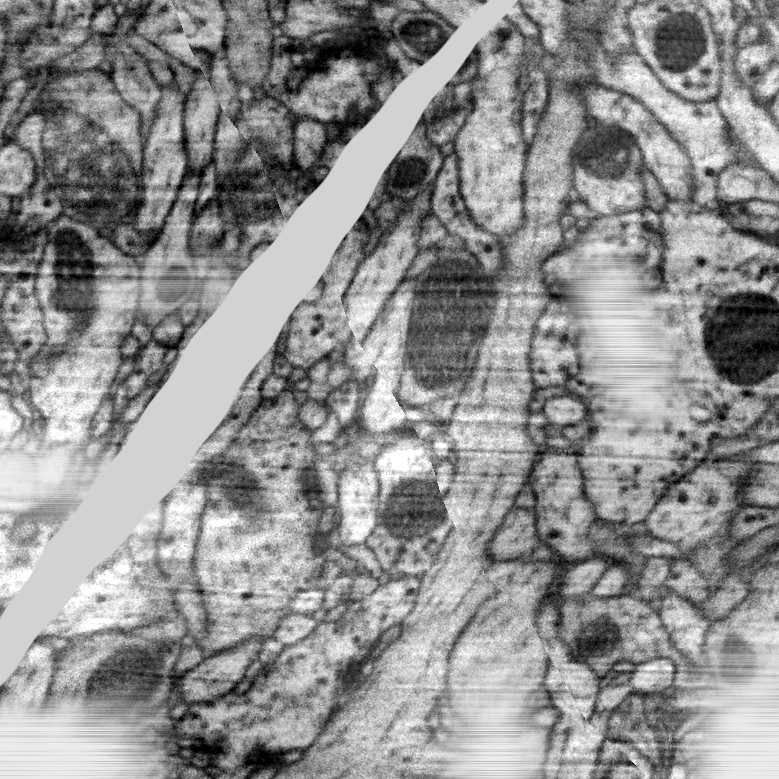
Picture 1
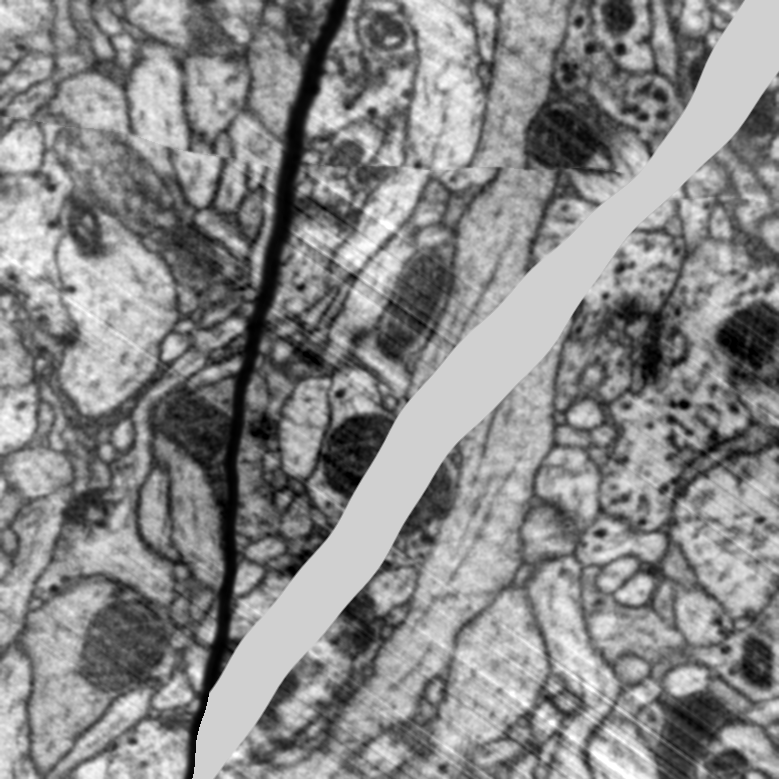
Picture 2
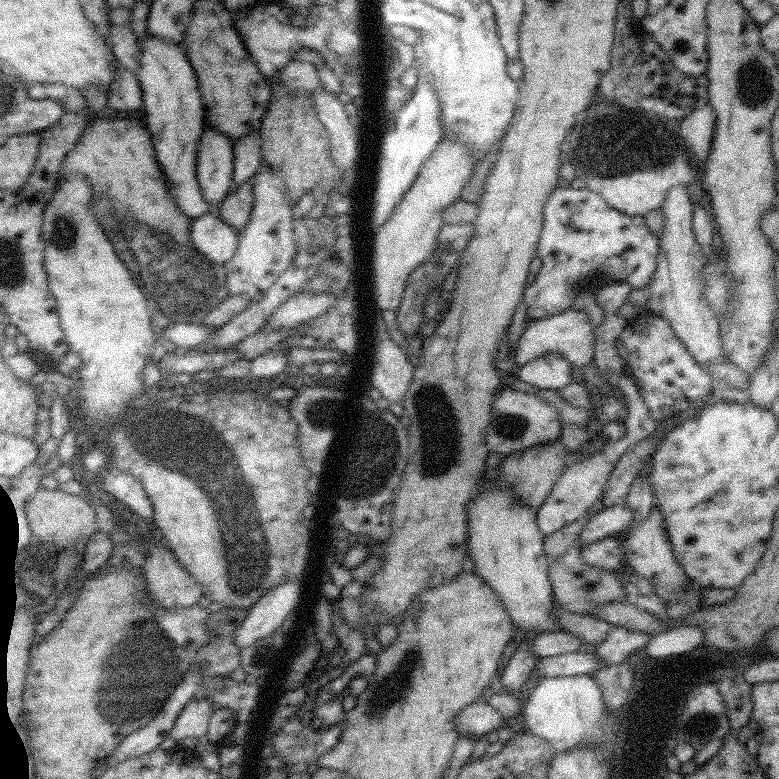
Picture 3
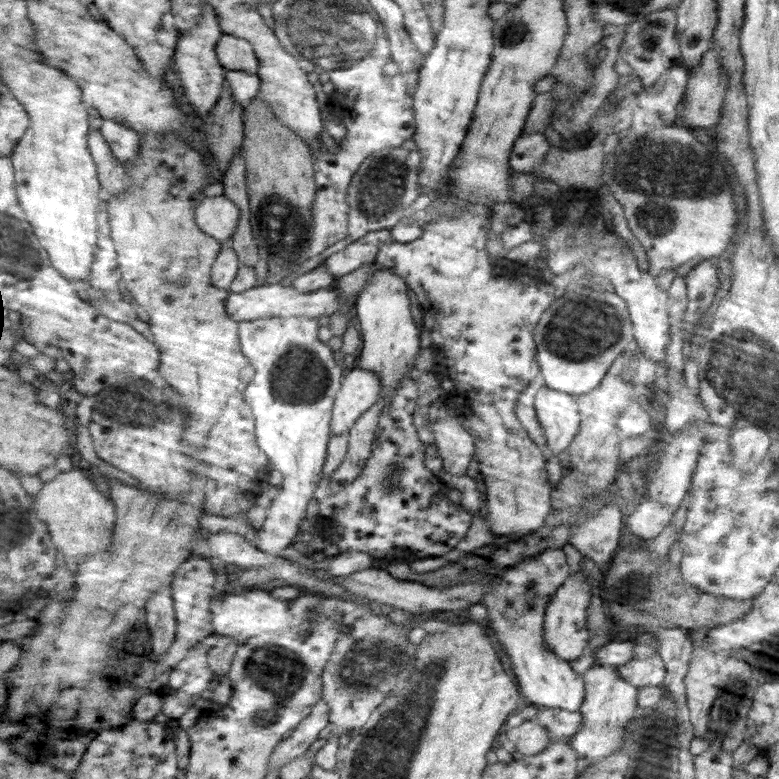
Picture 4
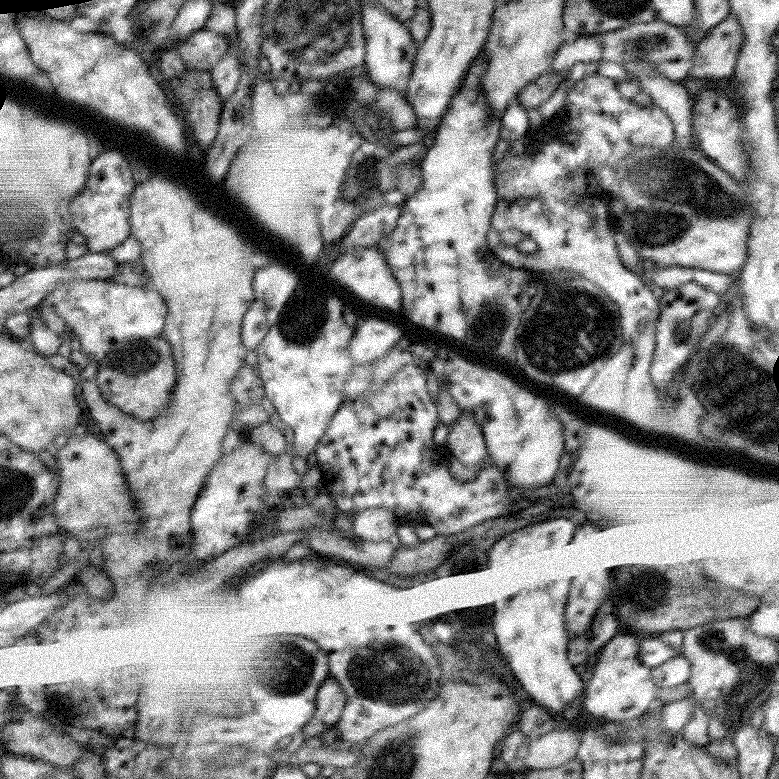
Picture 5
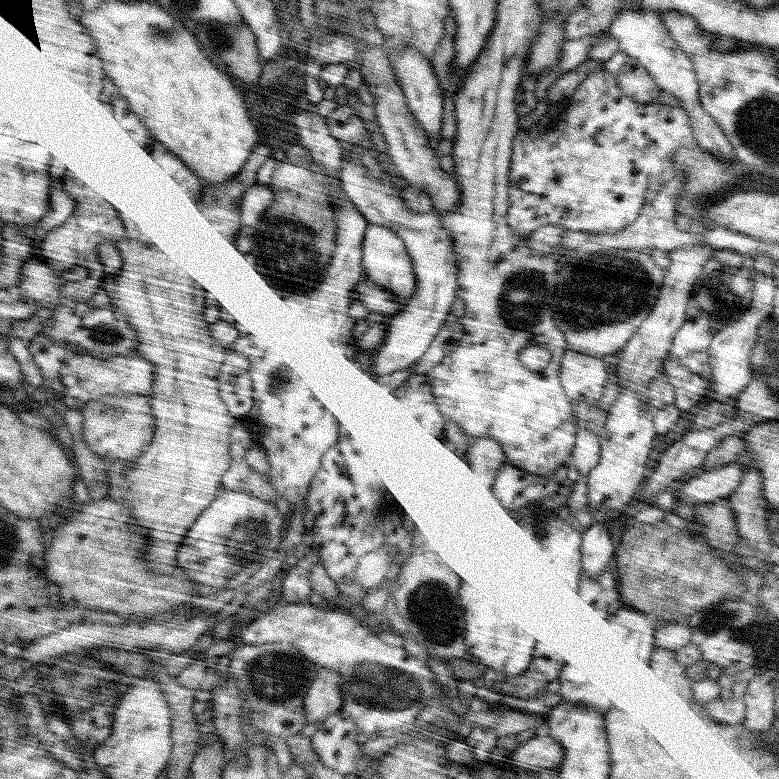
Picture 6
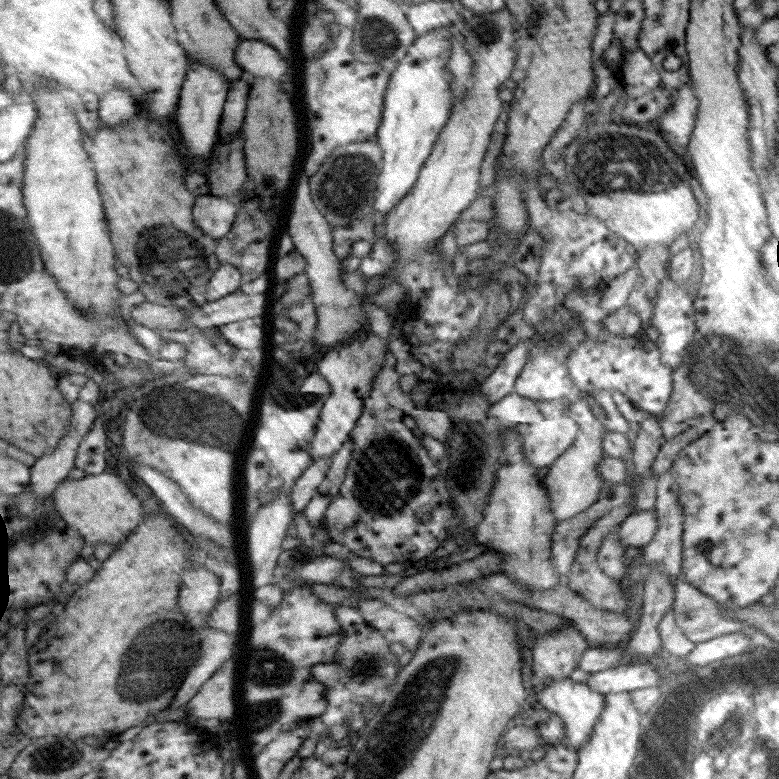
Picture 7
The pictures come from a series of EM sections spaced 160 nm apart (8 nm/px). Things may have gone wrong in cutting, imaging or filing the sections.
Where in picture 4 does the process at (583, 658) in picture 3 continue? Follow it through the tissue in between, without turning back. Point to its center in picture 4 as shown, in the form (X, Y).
(647, 671)

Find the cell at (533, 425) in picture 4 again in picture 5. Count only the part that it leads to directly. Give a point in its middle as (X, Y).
(575, 431)

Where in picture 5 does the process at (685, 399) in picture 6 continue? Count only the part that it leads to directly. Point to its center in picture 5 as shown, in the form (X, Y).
(553, 196)

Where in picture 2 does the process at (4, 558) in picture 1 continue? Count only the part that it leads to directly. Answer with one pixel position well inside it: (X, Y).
(109, 545)

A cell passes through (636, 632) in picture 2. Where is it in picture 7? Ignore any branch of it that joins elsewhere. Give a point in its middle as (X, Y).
(585, 578)

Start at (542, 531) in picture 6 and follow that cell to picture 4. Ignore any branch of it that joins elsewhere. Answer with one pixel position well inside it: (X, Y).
(517, 602)

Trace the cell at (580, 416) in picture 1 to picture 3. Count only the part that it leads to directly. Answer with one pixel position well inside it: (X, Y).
(550, 372)

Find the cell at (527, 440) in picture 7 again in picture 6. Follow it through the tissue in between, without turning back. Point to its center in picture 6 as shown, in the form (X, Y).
(582, 376)

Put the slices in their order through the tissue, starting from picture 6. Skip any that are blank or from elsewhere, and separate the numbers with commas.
6, 5, 4, 7, 3, 2, 1

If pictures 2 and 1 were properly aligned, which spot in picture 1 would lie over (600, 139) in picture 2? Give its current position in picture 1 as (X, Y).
(655, 160)

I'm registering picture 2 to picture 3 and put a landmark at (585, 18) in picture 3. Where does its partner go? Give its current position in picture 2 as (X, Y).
(545, 15)

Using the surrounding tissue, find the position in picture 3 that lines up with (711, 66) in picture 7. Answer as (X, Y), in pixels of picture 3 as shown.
(730, 50)

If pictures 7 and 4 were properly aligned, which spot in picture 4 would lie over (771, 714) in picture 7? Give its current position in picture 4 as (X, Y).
(760, 712)

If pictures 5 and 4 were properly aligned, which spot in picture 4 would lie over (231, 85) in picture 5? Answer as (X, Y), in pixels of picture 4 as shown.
(253, 75)

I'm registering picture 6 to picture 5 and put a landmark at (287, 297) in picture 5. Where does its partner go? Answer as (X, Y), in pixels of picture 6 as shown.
(264, 363)

